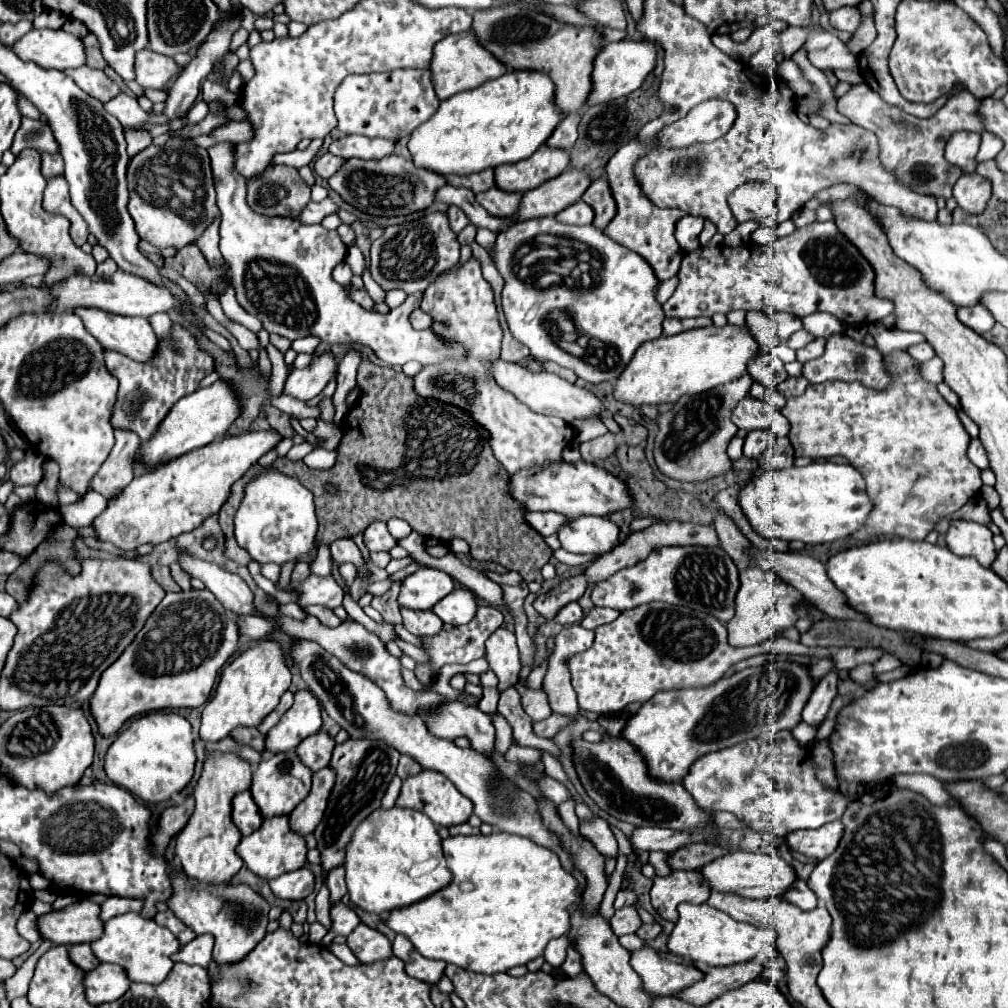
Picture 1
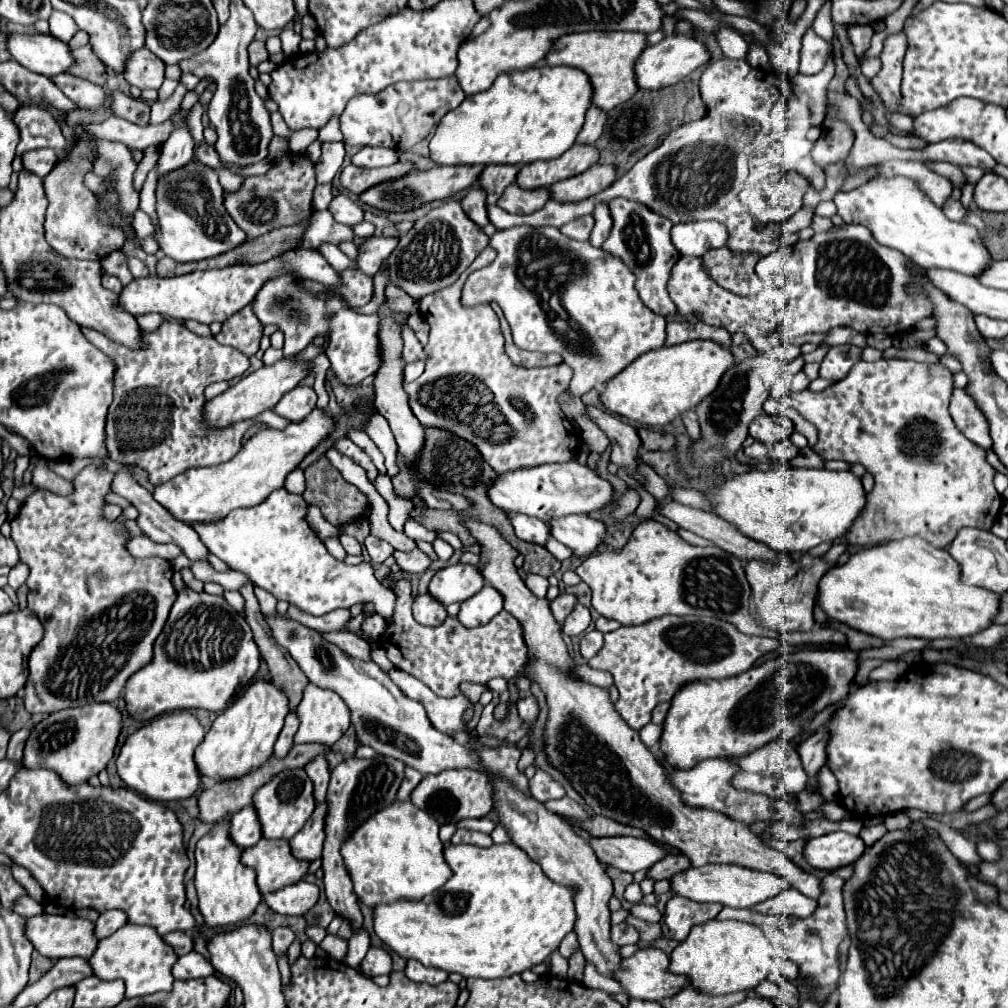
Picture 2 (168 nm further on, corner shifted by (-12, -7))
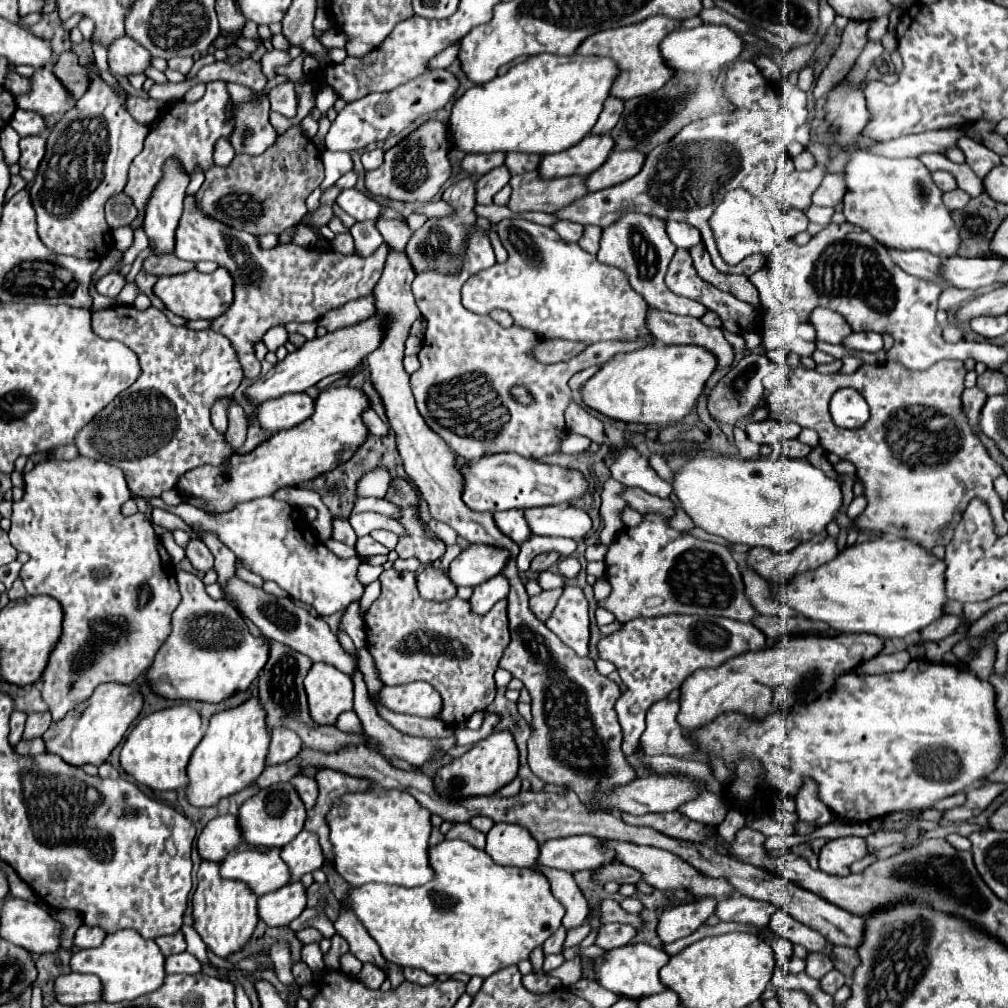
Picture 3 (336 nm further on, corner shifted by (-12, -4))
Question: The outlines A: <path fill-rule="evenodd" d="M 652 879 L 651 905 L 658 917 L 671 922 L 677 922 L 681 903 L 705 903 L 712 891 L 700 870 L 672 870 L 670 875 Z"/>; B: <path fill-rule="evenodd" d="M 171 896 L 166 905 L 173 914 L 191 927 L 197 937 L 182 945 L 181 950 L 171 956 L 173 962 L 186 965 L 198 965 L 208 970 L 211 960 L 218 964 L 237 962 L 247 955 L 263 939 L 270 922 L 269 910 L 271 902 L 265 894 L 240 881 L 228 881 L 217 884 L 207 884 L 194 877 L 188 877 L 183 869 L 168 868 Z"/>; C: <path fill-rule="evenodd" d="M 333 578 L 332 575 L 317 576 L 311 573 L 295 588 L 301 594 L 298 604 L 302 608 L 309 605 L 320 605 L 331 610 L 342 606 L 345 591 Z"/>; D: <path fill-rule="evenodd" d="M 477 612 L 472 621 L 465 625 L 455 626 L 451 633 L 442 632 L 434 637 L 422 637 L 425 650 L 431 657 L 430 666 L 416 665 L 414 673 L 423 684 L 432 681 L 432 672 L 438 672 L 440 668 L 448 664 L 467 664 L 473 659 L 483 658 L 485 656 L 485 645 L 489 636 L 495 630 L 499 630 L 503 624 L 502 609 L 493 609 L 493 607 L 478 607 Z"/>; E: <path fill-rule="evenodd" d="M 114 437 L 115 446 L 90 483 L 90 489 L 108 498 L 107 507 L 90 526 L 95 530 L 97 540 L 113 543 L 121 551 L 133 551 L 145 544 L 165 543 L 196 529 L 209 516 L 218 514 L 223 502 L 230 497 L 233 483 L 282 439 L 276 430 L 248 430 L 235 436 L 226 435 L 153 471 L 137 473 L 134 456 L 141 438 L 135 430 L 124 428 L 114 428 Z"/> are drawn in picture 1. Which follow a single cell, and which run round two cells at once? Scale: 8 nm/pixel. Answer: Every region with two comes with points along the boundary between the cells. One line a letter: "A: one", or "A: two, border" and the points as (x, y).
A: one
B: two, border (197, 935), (208, 932), (213, 937), (212, 959)
C: one
D: one
E: two, border (137, 473), (128, 484), (108, 498)

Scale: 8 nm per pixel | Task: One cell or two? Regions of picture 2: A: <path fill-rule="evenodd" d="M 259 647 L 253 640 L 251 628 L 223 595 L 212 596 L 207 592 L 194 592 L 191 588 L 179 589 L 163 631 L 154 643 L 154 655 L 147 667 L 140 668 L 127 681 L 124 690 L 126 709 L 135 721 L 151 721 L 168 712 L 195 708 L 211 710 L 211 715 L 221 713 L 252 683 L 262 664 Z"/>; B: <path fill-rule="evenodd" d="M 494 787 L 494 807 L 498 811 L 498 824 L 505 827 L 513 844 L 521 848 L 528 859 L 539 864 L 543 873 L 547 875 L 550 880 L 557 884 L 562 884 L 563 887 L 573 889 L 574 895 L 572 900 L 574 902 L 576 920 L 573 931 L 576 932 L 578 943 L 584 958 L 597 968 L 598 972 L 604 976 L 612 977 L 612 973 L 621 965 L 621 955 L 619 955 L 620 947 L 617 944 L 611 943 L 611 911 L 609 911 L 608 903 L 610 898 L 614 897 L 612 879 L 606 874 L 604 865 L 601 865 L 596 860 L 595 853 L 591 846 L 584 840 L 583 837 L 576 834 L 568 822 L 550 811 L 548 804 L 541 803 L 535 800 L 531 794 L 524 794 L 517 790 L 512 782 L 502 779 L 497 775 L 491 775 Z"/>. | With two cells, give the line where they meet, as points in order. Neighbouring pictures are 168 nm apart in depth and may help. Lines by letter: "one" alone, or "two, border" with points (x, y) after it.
A: one
B: one

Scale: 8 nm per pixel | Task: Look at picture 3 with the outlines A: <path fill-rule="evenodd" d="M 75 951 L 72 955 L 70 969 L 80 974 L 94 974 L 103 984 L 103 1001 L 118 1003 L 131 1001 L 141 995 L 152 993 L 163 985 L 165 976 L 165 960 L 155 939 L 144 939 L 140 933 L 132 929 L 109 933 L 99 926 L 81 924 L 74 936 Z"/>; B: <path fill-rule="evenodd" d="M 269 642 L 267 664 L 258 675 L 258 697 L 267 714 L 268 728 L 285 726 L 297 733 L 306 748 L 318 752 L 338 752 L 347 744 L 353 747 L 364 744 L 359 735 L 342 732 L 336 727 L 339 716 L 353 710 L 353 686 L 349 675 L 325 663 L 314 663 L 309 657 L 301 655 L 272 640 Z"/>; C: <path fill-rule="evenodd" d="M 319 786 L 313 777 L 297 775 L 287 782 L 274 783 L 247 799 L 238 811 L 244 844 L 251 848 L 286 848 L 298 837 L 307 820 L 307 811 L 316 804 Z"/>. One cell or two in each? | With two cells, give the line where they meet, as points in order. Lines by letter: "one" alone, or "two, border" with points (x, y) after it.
A: two, border (107, 934), (102, 942), (96, 946), (75, 949)
B: two, border (312, 664), (303, 680), (308, 713), (318, 724), (331, 724), (335, 726)
C: two, border (290, 781), (298, 797), (308, 809)

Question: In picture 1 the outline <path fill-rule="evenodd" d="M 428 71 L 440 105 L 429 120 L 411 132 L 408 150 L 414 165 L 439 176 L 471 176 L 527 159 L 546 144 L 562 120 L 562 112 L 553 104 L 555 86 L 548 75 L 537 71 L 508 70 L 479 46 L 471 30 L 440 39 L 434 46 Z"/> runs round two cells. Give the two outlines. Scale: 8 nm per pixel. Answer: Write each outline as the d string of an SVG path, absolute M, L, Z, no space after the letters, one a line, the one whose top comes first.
M467 30L464 33L447 35L438 41L432 52L428 71L430 71L430 80L436 96L439 101L446 101L449 97L462 93L462 91L483 85L485 81L497 79L508 72L508 67L479 46L475 34L471 30Z
M508 70L497 79L440 101L437 112L410 134L408 150L413 164L439 176L471 176L499 165L517 163L531 157L537 148L546 144L562 120L562 112L553 104L554 82L537 71Z

